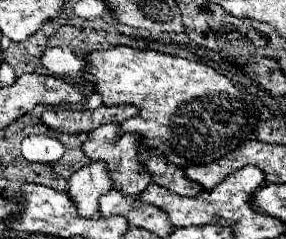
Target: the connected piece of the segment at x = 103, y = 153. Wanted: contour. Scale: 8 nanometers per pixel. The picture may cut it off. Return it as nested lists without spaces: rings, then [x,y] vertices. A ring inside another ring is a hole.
[[[104,124],[104,126],[92,130],[88,134],[86,142],[80,144],[80,148],[90,160],[94,160],[94,162],[100,160],[108,166],[108,172],[110,172],[110,178],[112,178],[112,188],[116,188],[122,194],[136,196],[138,192],[142,192],[150,184],[146,168],[138,162],[138,142],[140,142],[140,138],[136,134],[124,134],[120,140],[116,140],[116,134],[118,134],[116,124]]]

